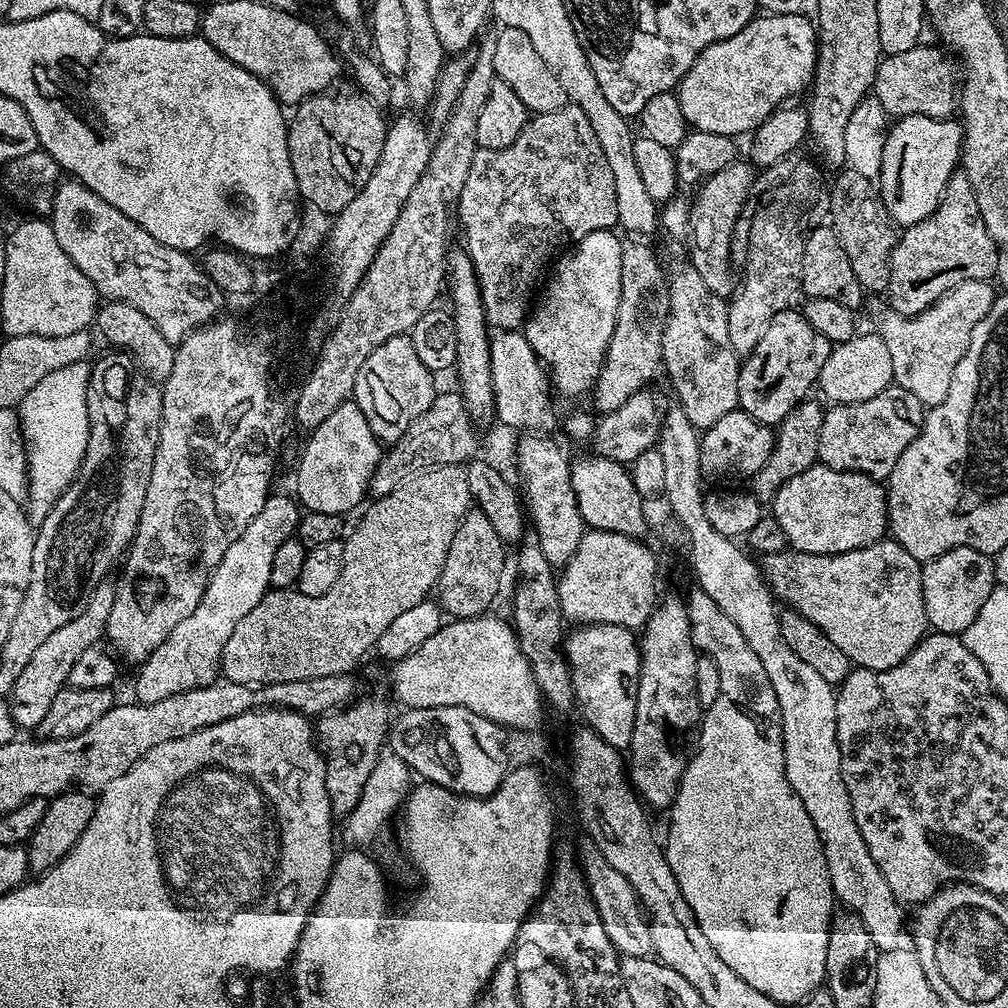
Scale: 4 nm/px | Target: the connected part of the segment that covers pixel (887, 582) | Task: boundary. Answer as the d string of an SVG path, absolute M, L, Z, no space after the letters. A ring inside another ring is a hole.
M885 538L876 544L843 552L837 556L819 556L818 554L795 550L785 550L773 556L765 556L762 560L762 577L767 590L769 588L791 611L802 614L802 618L808 618L810 622L814 622L814 626L818 626L818 630L822 630L822 634L826 634L826 638L830 638L830 642L834 642L834 646L838 646L838 650L842 650L842 654L846 654L846 658L850 658L855 667L869 668L870 670L890 670L890 666L898 666L898 662L905 660L914 651L917 644L924 639L926 629L929 627L924 609L924 599L922 598L921 567L921 561L915 560L910 554L906 554L906 550L902 550L900 543L891 538Z

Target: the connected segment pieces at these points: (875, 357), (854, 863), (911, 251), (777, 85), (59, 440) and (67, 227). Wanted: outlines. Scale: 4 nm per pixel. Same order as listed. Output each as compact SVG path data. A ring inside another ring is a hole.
M855 334L849 341L833 347L830 358L826 358L826 366L822 366L820 371L818 392L821 392L819 395L825 401L832 404L853 404L866 402L874 398L874 394L882 394L882 390L889 388L892 383L890 350L886 350L884 339L879 334L872 336Z
M800 712L800 718L780 718L783 732L783 760L787 781L798 795L799 801L806 807L814 828L818 830L823 856L826 858L828 876L831 878L832 892L835 899L844 904L847 909L859 914L863 924L870 932L871 940L877 949L911 947L911 939L906 931L906 920L902 918L903 909L898 900L894 898L893 891L882 877L877 863L871 857L862 839L861 831L854 822L853 807L850 804L849 791L846 790L845 779L841 772L841 751L838 750L837 740L837 714L808 714Z
M962 170L953 172L950 182L946 182L944 196L940 205L935 208L922 222L907 225L899 233L896 245L890 258L888 271L888 287L886 297L891 311L901 312L904 316L917 316L925 312L942 294L946 294L958 282L967 280L991 281L996 274L998 262L1002 259L1001 253L996 253L994 232L986 228L986 223L979 213L978 202L975 201L975 192L971 188L970 180Z
M795 12L794 14L778 14L777 16L760 14L750 21L738 34L734 34L722 42L709 46L709 48L694 62L694 66L690 66L690 70L680 80L678 85L678 95L680 98L680 105L682 106L682 114L686 118L686 122L689 126L698 132L709 132L710 134L722 134L723 136L740 138L743 132L745 132L745 134L755 132L759 124L766 122L766 118L771 112L775 112L776 109L781 107L785 102L791 101L788 100L791 96L798 95L804 87L805 91L805 89L813 83L817 59L817 29L814 27L813 21L811 19L808 21L806 17L807 15L799 12Z
M81 362L62 366L54 374L46 374L18 406L20 425L28 450L28 499L26 511L29 520L41 522L59 496L76 479L86 454L88 438L87 384L89 365Z
M75 178L65 179L57 183L56 192L52 195L50 223L54 230L54 238L58 238L58 246L66 250L70 262L90 278L97 293L105 301L121 300L134 310L142 310L158 330L162 330L162 338L166 338L173 346L180 343L185 336L196 328L201 328L217 315L216 312L226 303L225 297L214 286L214 282L206 275L199 263L192 261L193 257L187 252L179 252L146 234L138 222L126 218L122 210L110 206L98 194L94 194L85 184Z

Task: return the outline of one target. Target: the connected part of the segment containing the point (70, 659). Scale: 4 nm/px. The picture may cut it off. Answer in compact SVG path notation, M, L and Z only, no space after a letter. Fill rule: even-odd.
M105 578L89 594L86 606L82 606L82 614L78 618L70 618L66 626L61 626L59 630L54 630L38 650L30 657L30 662L26 662L22 674L18 674L18 682L14 682L10 695L6 703L12 720L17 729L34 730L42 718L46 718L46 710L50 710L50 702L54 702L54 694L58 694L66 687L70 666L82 655L82 650L86 646L94 646L105 639L108 630L108 619L110 618L110 606L114 604L114 594L116 593L115 583L111 579Z

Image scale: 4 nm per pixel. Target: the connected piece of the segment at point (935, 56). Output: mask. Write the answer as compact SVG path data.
M917 46L910 50L902 50L902 54L893 56L885 55L877 66L876 81L873 82L871 91L889 117L929 116L935 120L947 120L953 115L952 110L954 112L958 104L958 90L956 82L954 86L952 68L948 65L949 57L939 47L936 47L937 49L924 47Z

